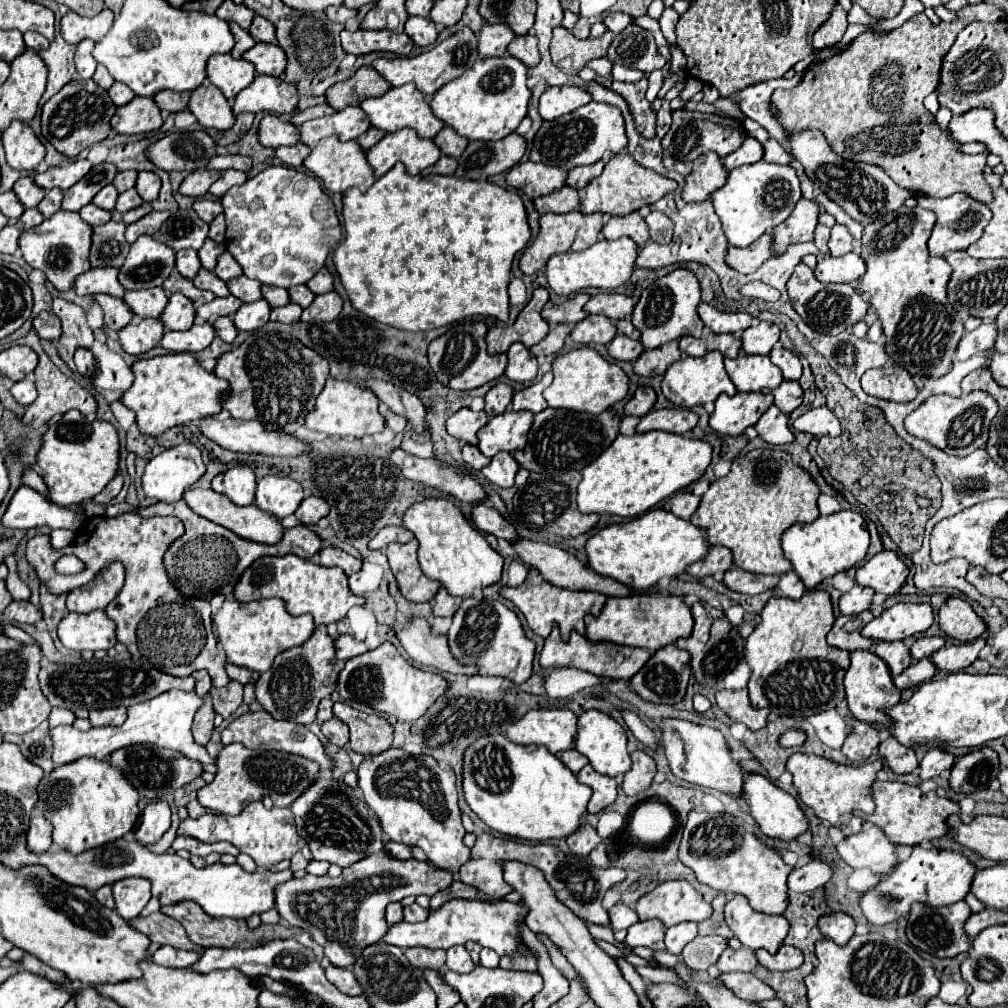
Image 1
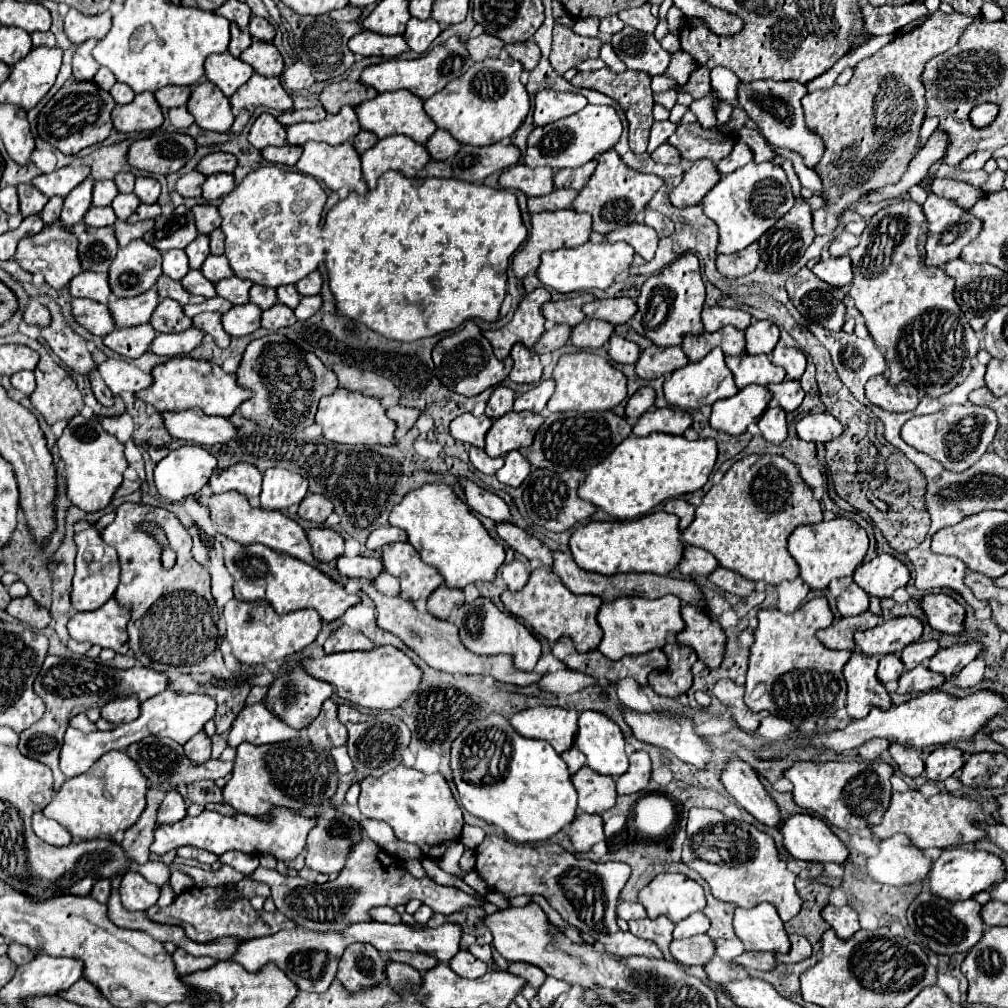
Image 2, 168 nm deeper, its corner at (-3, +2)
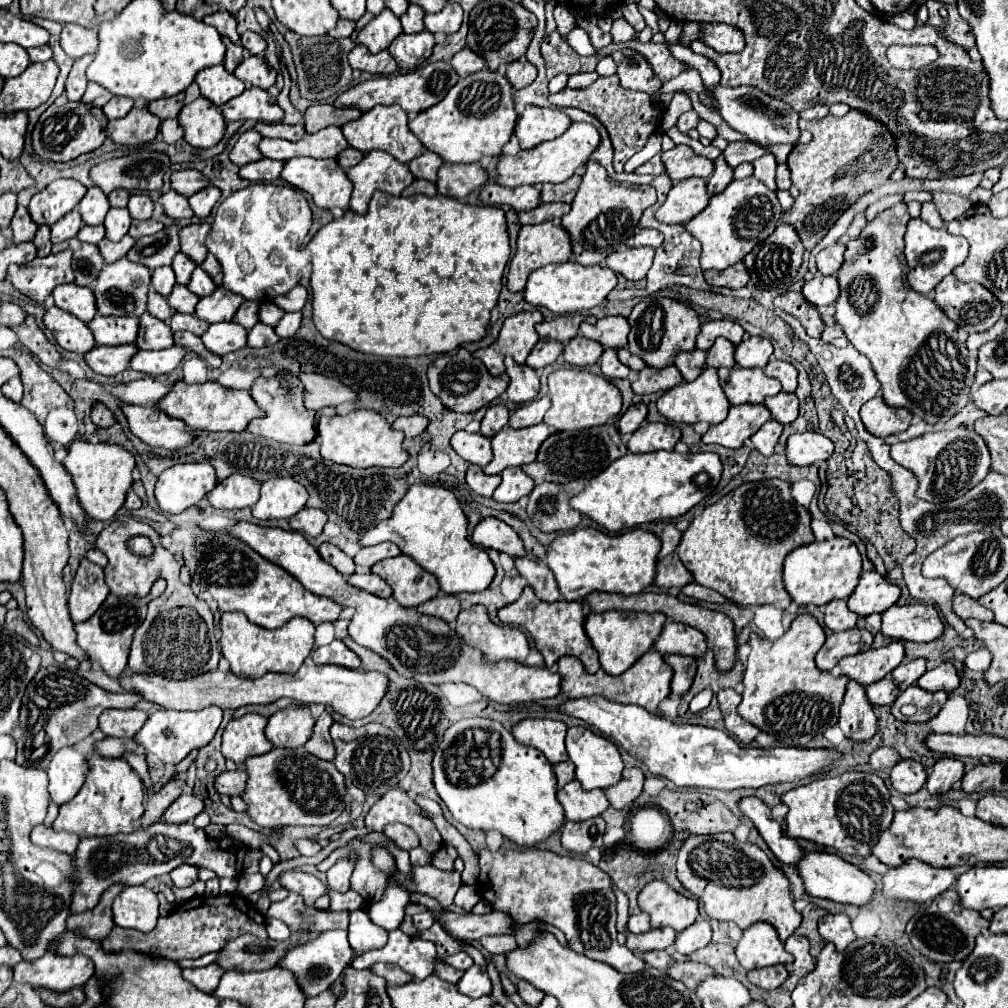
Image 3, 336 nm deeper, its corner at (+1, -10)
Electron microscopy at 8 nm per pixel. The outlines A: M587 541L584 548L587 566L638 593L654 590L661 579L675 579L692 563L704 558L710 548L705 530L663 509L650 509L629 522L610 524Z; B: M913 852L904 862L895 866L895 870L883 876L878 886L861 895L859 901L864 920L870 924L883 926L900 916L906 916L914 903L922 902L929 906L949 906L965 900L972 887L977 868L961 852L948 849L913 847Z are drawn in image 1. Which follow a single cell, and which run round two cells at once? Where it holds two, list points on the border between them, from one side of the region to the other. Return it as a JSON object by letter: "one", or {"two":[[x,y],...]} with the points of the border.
{"A":"one","B":"one"}

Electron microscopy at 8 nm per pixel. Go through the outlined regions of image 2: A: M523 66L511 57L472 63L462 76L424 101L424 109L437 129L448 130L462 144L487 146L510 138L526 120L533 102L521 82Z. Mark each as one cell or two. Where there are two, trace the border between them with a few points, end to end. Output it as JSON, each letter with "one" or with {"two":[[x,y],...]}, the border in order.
{"A":"one"}

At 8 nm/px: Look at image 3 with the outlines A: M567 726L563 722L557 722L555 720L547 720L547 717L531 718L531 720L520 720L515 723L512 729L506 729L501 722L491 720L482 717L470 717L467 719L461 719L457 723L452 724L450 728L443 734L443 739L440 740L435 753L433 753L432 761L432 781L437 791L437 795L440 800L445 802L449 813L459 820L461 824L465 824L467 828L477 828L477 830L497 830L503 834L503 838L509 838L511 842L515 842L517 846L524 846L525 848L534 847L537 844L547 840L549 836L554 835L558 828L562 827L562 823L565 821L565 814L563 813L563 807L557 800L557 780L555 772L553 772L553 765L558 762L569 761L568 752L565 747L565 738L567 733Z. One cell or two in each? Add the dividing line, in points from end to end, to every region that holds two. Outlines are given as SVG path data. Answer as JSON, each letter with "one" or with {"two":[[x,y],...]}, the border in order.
{"A":{"two":[[510,729],[512,735],[520,743],[537,749],[552,765]]}}

